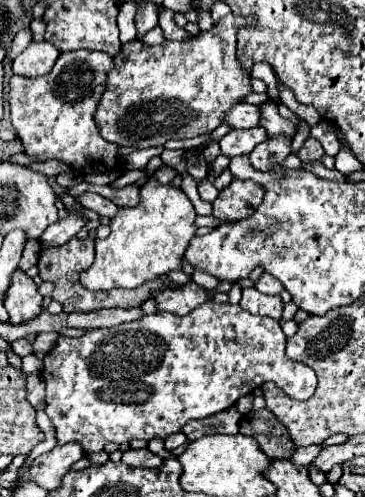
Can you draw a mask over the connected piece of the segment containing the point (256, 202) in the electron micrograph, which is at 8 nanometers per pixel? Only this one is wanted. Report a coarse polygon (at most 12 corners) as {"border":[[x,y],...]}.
{"border":[[232,180],[214,200],[214,218],[248,218],[264,188]]}

